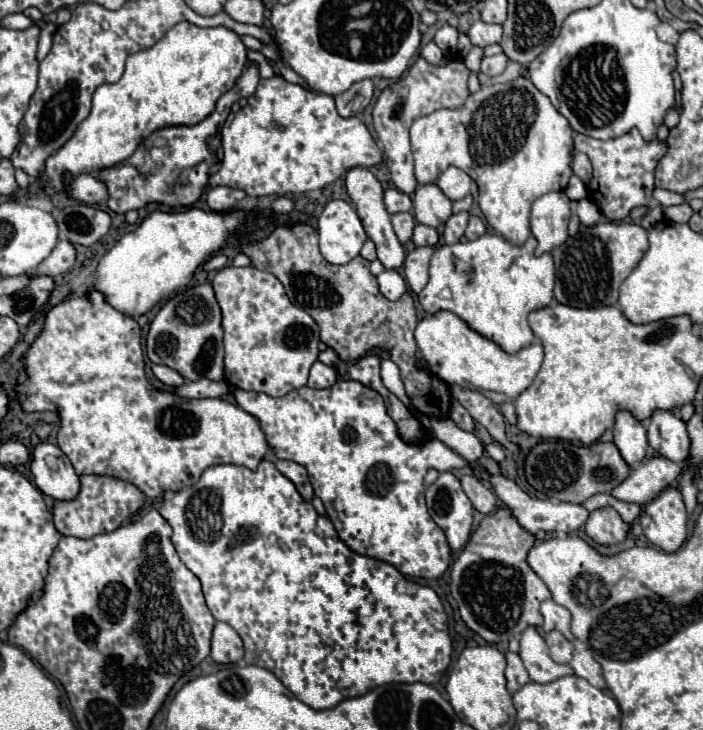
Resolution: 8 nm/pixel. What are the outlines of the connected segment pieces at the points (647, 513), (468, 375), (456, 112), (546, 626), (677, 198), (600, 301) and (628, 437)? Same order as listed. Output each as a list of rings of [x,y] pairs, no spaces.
[[[677,488],[663,490],[641,512],[645,538],[665,552],[675,552],[687,538],[687,510]]]
[[[447,310],[425,316],[417,324],[413,336],[431,374],[447,384],[459,384],[463,388],[479,390],[495,404],[513,402],[523,390],[527,390],[543,362],[543,346],[539,340],[515,354],[507,354],[499,348],[499,344],[471,330],[457,314]]]
[[[519,76],[507,84],[481,86],[479,92],[469,94],[467,102],[459,108],[441,108],[433,114],[417,118],[411,126],[411,148],[415,158],[415,178],[419,184],[431,184],[447,166],[457,166],[465,170],[479,189],[479,208],[487,224],[507,238],[515,246],[523,246],[529,238],[529,210],[535,198],[551,192],[565,190],[571,178],[573,162],[573,130],[551,104],[551,100],[541,94],[531,80]]]
[[[543,600],[541,602],[541,614],[545,618],[543,622],[543,630],[551,632],[551,630],[559,630],[567,640],[575,640],[575,636],[569,630],[569,622],[571,622],[571,614],[567,608],[555,604],[553,600]]]
[[[655,188],[653,198],[663,206],[673,206],[673,204],[683,204],[685,202],[681,198],[681,194],[675,194],[675,192],[669,192],[669,190],[663,190],[663,188]]]
[[[603,222],[595,226],[581,226],[575,238],[567,238],[567,242],[553,250],[555,258],[555,300],[573,308],[599,308],[617,304],[619,286],[631,274],[631,270],[639,264],[643,254],[647,252],[647,230],[635,222]]]
[[[619,410],[615,414],[613,426],[615,446],[619,448],[621,456],[629,466],[635,466],[639,460],[645,458],[647,452],[647,432],[643,424],[627,410]]]

